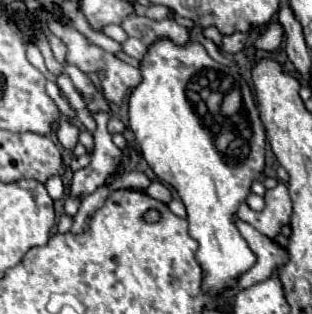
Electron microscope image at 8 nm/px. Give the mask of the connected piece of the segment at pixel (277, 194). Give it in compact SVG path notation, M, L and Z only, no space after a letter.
M279 183L275 189L267 189L265 209L261 213L255 213L253 209L247 207L247 203L241 203L237 217L241 221L247 221L249 225L253 225L259 233L273 239L281 231L281 227L289 223L291 211L293 209L291 209L291 199L289 199L287 187L285 187L285 183Z

